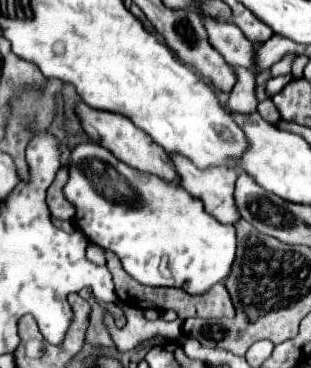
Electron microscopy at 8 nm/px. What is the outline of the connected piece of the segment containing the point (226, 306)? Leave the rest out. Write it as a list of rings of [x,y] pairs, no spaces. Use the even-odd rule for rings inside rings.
[[[106,250],[106,266],[114,278],[114,286],[116,286],[116,296],[120,302],[124,302],[126,306],[134,306],[134,308],[140,308],[140,310],[146,310],[146,308],[154,308],[158,312],[162,310],[174,310],[178,314],[178,318],[186,320],[186,318],[232,318],[234,316],[234,306],[232,306],[232,300],[228,296],[228,290],[224,288],[224,284],[214,284],[210,288],[210,292],[206,294],[200,294],[200,296],[192,296],[180,288],[152,288],[152,286],[144,286],[140,282],[136,282],[120,264],[118,256],[114,256],[112,252]]]

